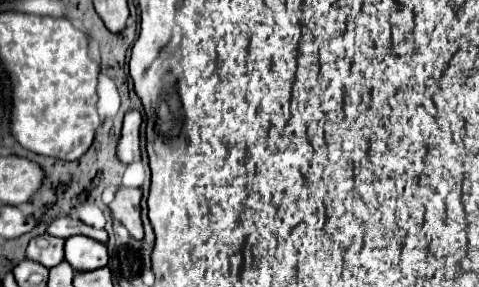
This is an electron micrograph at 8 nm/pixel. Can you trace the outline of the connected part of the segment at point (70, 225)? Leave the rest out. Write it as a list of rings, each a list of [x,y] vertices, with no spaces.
[[[58,217],[52,221],[52,225],[48,227],[48,233],[52,237],[74,237],[74,235],[84,235],[84,237],[90,237],[90,239],[96,239],[100,243],[106,243],[108,241],[108,235],[104,229],[94,229],[90,225],[84,225],[82,221],[76,221],[76,219],[70,219],[70,217]]]

